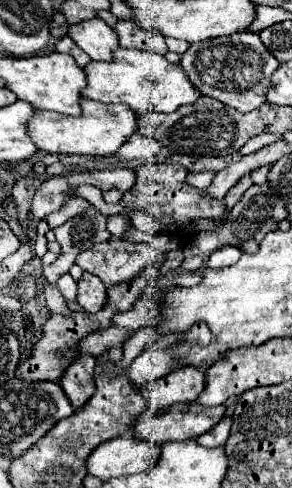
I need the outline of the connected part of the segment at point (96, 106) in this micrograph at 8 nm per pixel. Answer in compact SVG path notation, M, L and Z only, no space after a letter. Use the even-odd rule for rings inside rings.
M82 99L82 115L60 115L54 111L36 111L36 119L30 123L32 141L48 153L68 153L68 155L92 155L92 157L106 157L114 155L130 137L138 131L138 117L136 113L126 107L126 103L106 105L100 101Z

